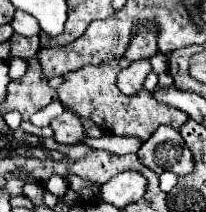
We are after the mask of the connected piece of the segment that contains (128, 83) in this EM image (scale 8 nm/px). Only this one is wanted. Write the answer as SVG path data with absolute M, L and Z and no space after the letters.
M139 60L139 62L131 62L129 68L121 70L119 80L117 80L117 88L123 94L137 94L139 90L143 90L143 82L147 78L147 74L151 72L151 64L149 60Z

